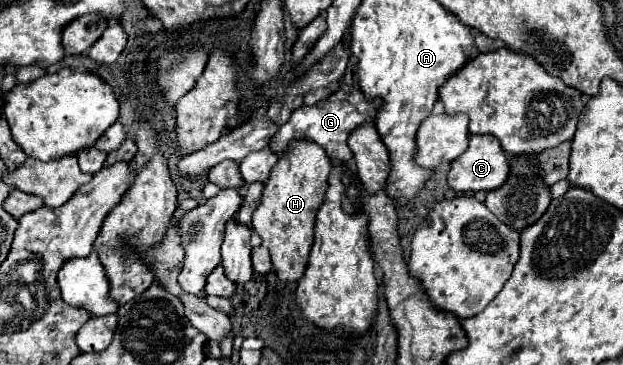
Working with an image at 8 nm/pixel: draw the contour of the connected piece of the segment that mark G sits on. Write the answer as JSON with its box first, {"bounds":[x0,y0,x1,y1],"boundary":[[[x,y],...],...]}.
{"bounds":[270,85,382,163],"boundary":[[[342,85],[332,97],[312,105],[312,107],[300,107],[292,113],[292,117],[278,129],[278,133],[272,137],[272,145],[270,149],[274,153],[282,153],[286,147],[288,147],[288,141],[290,139],[298,139],[298,137],[306,137],[306,139],[312,139],[316,141],[320,147],[324,147],[324,151],[328,153],[330,159],[336,159],[336,161],[342,161],[342,163],[348,163],[350,161],[350,147],[348,147],[348,137],[350,133],[364,125],[364,123],[374,123],[376,119],[376,113],[380,111],[382,107],[382,99],[376,97],[376,99],[366,99],[366,95],[358,89],[358,87],[352,87],[352,85]]]}

